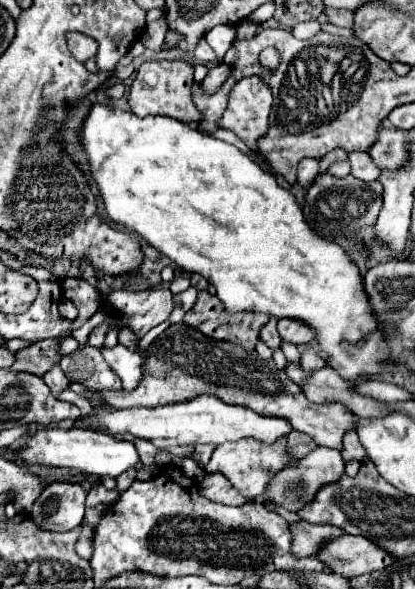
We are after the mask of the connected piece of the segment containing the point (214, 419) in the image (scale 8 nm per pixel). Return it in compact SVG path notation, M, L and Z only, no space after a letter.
M199 396L189 402L181 404L167 404L157 408L109 408L109 410L97 410L93 408L91 418L81 420L85 426L93 426L95 432L107 432L107 434L133 434L137 438L145 438L153 442L157 448L167 446L181 446L181 444L223 444L225 440L241 440L241 438L253 438L263 444L273 444L283 436L289 436L293 426L285 422L285 418L271 418L271 416L259 416L249 408L243 406L231 406L221 402L213 396Z

